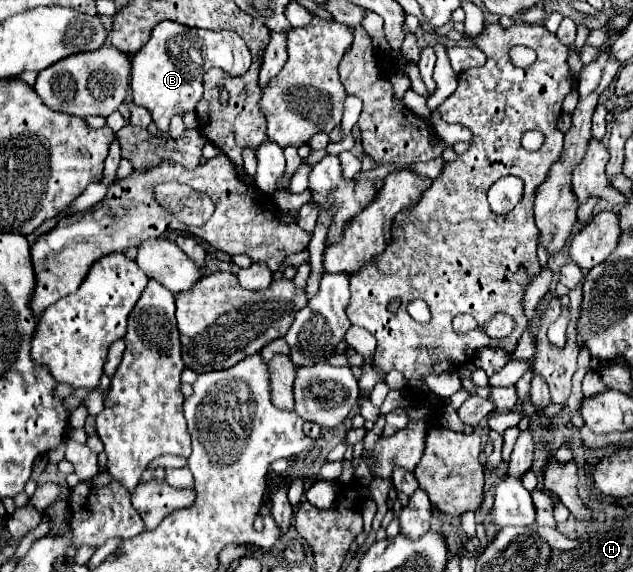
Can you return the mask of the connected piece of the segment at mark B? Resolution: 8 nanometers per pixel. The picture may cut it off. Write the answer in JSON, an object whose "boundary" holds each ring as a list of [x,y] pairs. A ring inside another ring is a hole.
{"boundary":[[[162,20],[154,26],[150,40],[132,58],[132,100],[148,108],[154,124],[166,132],[174,114],[194,110],[202,98],[202,76],[210,68],[224,68],[230,76],[242,76],[250,68],[250,62],[250,52],[236,32],[212,32]]]}

